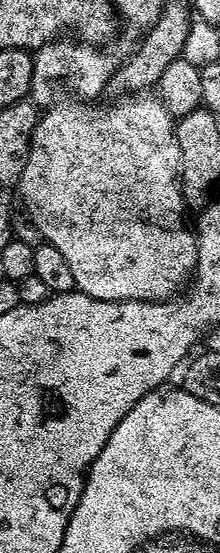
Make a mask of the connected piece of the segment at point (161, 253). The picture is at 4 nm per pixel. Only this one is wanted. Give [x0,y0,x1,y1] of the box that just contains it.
[17,93,199,303]

